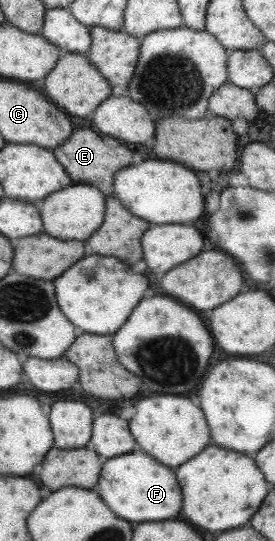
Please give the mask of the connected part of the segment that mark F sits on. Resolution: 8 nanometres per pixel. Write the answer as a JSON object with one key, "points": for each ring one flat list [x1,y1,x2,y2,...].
{"points":[[126,453,108,459,101,467,100,479,92,491,100,495,106,507,126,521,162,521,180,513,180,487,174,473,146,453]]}

